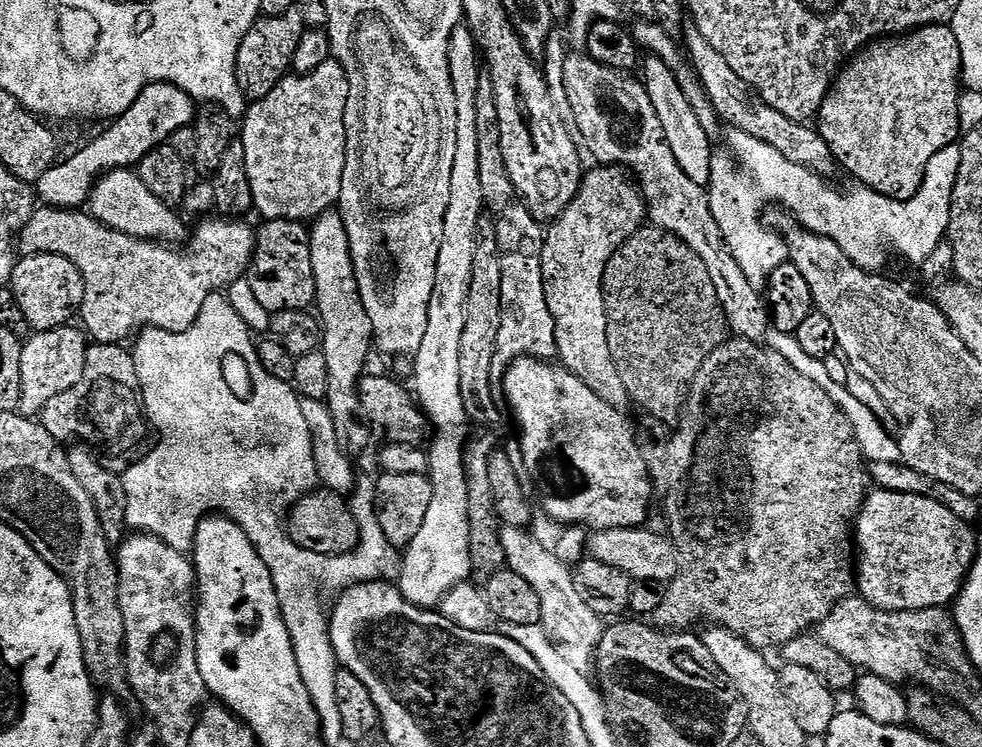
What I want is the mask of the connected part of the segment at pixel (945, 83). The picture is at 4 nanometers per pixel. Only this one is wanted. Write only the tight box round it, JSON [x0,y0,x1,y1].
[820,24,961,200]

